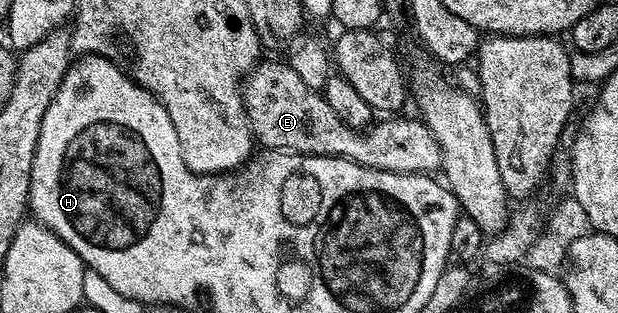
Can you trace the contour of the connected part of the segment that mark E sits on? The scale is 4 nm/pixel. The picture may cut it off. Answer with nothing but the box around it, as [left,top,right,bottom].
[242,60,441,174]

